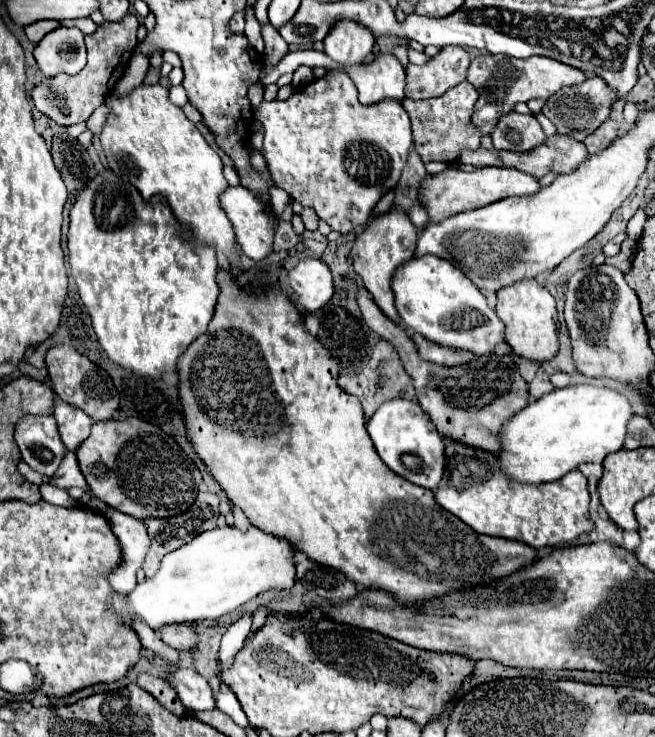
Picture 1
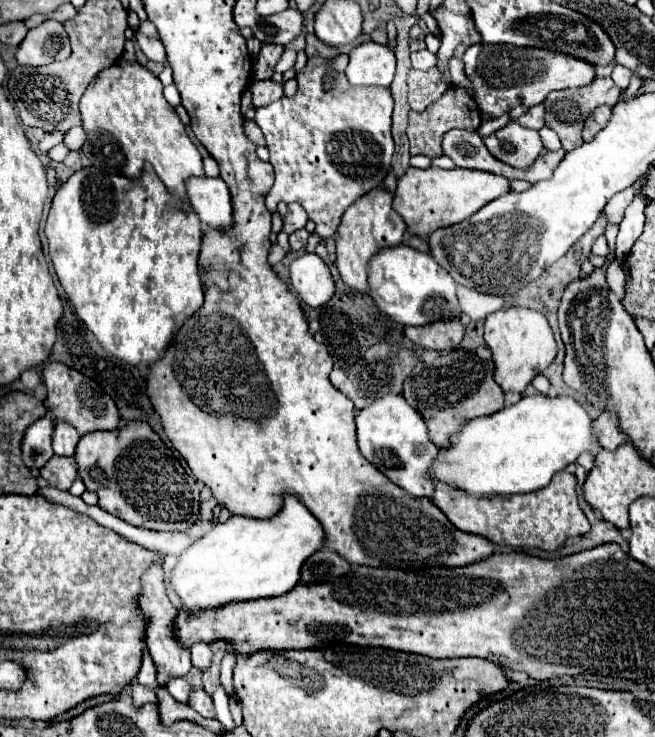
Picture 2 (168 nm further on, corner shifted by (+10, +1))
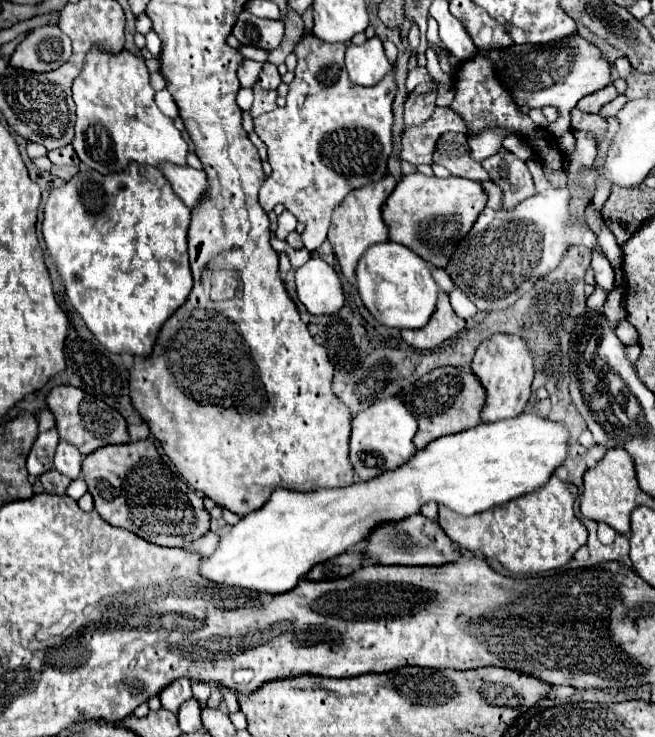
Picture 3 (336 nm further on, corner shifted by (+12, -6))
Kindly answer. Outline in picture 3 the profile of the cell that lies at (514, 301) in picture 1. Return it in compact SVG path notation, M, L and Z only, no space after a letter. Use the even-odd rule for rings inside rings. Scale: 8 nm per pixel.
M488 336L474 360L472 360L472 372L480 380L480 384L486 390L486 402L480 412L482 422L498 422L506 418L514 418L524 412L524 406L528 404L530 398L530 384L534 378L534 368L532 368L532 356L526 348L524 340L516 340L516 336Z

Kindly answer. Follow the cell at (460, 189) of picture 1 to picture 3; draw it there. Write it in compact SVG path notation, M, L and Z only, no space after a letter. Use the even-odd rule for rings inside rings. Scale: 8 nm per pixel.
M414 172L400 178L394 192L382 206L382 218L388 226L392 242L410 248L432 268L446 268L460 240L470 232L484 206L486 196L480 182L458 176L436 178Z

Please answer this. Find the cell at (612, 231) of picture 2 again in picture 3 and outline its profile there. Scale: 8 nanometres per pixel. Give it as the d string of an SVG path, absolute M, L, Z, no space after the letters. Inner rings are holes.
M595 285L595 290L587 298L586 306L590 311L601 312L606 300L607 292L604 292L598 285Z

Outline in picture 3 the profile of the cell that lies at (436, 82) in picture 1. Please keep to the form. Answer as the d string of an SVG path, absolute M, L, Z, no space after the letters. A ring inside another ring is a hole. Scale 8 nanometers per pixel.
M424 82L414 88L404 104L404 124L418 126L426 122L436 108L436 84Z

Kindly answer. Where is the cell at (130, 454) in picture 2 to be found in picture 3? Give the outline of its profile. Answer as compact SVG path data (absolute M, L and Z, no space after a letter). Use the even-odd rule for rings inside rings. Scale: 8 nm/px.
M152 440L116 444L84 458L82 476L94 496L94 508L112 526L126 528L158 546L188 548L210 530L210 514L196 490L160 458Z

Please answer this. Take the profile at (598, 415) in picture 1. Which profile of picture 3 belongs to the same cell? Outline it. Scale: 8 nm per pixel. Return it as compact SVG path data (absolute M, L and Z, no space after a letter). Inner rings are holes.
M524 412L510 420L478 424L476 428L436 438L428 444L428 448L416 450L412 460L366 482L354 482L344 488L318 488L318 492L294 492L276 488L276 492L272 492L270 500L260 510L244 516L236 526L230 528L230 532L222 536L216 552L210 558L202 560L200 574L216 584L228 584L268 594L288 592L312 570L312 566L366 540L370 532L380 524L398 522L418 514L420 506L428 502L444 504L462 516L472 516L540 488L552 476L554 468L562 464L566 456L566 442L568 430L564 424Z

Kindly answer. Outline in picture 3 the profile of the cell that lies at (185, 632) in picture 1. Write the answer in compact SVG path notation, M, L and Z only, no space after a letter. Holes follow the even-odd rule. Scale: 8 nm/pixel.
M176 680L176 684L170 684L162 694L160 694L160 700L162 700L162 708L178 714L180 706L192 698L192 688L190 688L190 682L188 680Z

